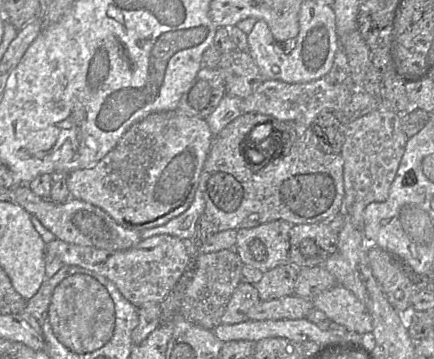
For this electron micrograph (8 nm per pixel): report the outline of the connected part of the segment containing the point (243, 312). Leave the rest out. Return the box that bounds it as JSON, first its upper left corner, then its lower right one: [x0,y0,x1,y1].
[221,282,260,324]

